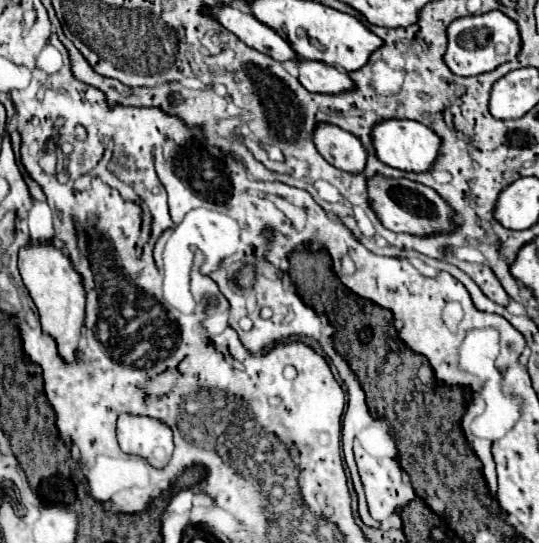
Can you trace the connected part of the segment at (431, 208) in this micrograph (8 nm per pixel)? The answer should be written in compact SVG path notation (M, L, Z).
M374 176L368 182L368 194L372 194L372 208L376 210L380 222L392 232L404 232L412 236L434 236L434 234L450 234L454 224L454 208L432 188L406 180L406 178L384 178Z

